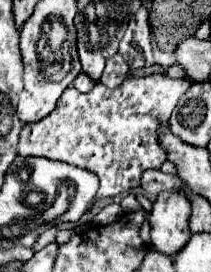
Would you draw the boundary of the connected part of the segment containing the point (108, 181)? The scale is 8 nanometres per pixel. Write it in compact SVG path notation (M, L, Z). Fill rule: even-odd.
M149 74L149 76L141 76L141 78L131 76L113 90L97 84L87 94L81 94L73 86L69 86L61 94L57 108L49 116L45 116L43 122L23 126L19 144L17 144L19 156L41 156L41 158L49 158L49 160L59 160L59 162L67 162L67 164L73 164L73 166L79 166L83 170L97 174L99 190L97 190L97 196L93 198L91 206L95 204L97 198L115 198L117 194L137 188L141 174L145 170L159 170L161 164L167 160L167 152L159 144L159 130L161 130L161 126L167 124L181 94L185 94L189 90L189 86L191 84L185 78L173 80L169 76L159 76L159 74Z

